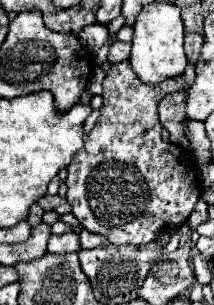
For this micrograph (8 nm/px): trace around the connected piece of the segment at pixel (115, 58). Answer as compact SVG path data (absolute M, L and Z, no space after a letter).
M115 40L111 44L111 50L109 50L109 62L111 64L119 64L123 60L129 60L129 52L131 52L131 42Z

